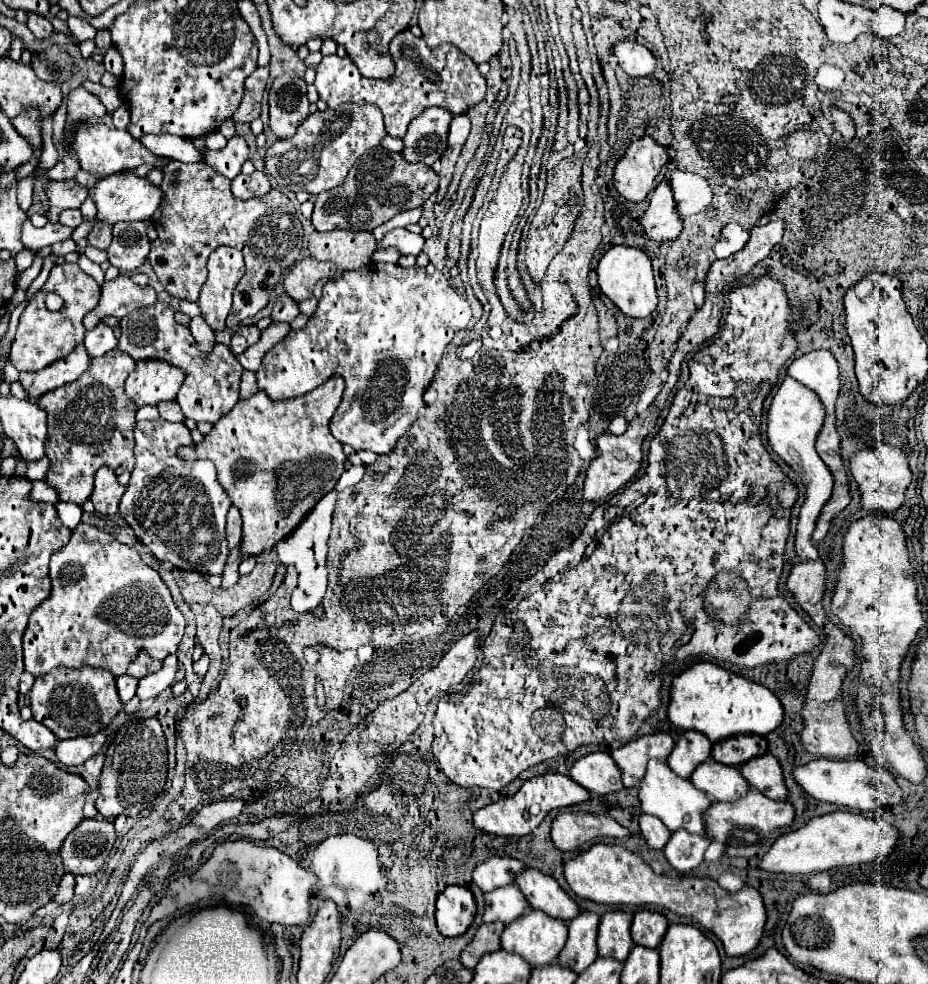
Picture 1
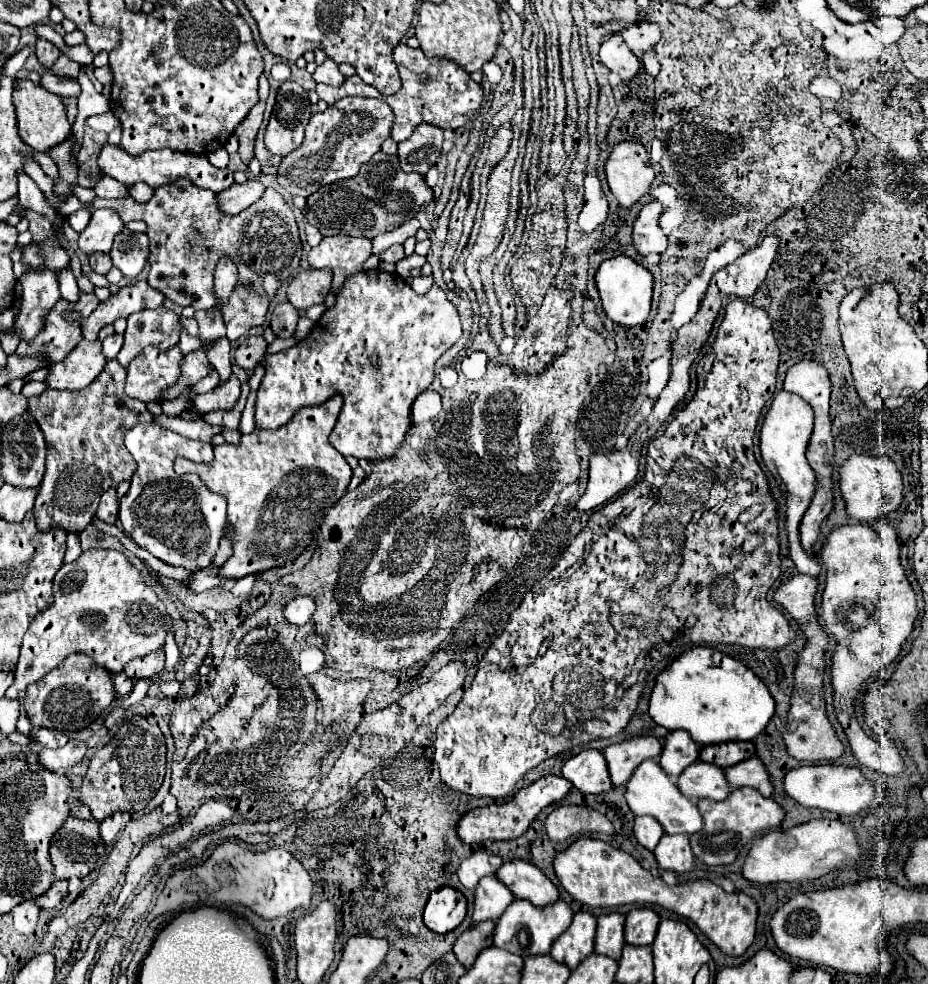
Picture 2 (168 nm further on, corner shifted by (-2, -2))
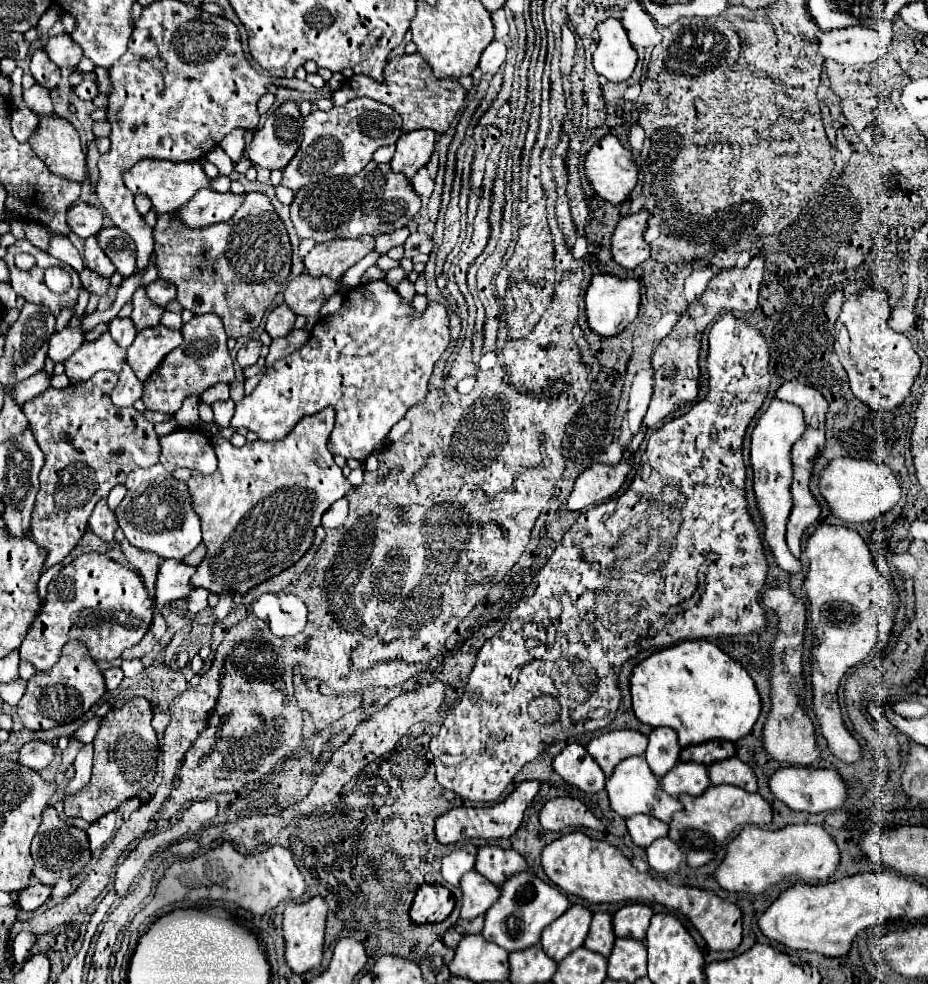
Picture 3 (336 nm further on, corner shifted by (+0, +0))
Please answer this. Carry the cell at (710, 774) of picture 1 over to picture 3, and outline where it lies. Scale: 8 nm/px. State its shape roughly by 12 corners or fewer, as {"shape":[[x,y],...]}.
{"shape":[[678,762],[660,782],[670,796],[712,786],[708,768]]}

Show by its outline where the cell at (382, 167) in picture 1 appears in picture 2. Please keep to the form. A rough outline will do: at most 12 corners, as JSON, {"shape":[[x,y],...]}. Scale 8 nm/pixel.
{"shape":[[376,152],[306,198],[322,236],[374,238],[426,210],[432,190]]}

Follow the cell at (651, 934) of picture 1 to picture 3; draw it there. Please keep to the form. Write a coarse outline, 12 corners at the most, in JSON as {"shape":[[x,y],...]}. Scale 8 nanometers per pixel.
{"shape":[[626,904],[614,914],[620,938],[644,940],[652,918],[646,904]]}

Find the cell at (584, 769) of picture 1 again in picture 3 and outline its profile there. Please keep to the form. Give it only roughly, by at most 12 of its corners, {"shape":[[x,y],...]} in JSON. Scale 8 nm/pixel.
{"shape":[[568,744],[552,762],[582,792],[604,790],[606,776],[582,744]]}

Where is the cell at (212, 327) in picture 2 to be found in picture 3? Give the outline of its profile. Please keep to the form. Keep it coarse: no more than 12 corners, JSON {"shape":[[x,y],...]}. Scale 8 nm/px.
{"shape":[[194,316],[144,384],[148,410],[234,380],[222,320]]}

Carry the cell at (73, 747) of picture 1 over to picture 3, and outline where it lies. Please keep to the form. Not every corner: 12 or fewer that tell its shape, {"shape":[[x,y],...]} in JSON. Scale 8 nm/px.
{"shape":[[34,740],[20,748],[22,766],[44,770],[52,764],[54,746]]}

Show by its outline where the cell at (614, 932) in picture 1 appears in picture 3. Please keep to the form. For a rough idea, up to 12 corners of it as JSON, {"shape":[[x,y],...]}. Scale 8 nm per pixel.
{"shape":[[596,912],[584,946],[608,958],[616,934],[612,916]]}

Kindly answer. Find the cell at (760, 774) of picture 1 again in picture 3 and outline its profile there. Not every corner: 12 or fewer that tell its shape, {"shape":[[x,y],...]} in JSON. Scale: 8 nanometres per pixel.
{"shape":[[740,758],[708,766],[712,784],[732,784],[756,792],[752,768]]}

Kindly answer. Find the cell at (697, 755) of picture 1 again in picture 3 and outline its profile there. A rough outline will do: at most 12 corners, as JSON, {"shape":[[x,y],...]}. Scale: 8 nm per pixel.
{"shape":[[670,728],[648,736],[646,760],[662,778],[680,758],[678,736]]}

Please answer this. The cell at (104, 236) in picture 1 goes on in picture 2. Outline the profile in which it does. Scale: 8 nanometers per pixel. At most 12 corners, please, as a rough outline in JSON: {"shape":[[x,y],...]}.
{"shape":[[90,256],[90,268],[106,274],[112,268],[110,256]]}

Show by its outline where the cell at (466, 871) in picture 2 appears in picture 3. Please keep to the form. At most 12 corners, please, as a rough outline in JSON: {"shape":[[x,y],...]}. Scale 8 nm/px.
{"shape":[[464,846],[442,858],[442,876],[458,886],[474,870],[478,848]]}

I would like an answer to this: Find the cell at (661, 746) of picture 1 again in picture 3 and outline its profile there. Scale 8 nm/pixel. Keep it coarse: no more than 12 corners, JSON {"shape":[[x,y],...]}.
{"shape":[[614,730],[588,742],[586,750],[610,776],[614,766],[644,754],[642,732]]}

